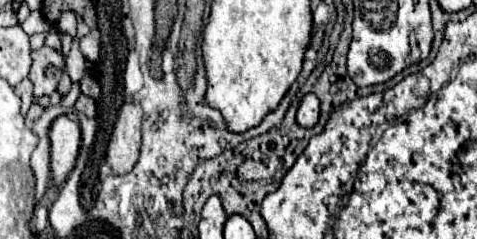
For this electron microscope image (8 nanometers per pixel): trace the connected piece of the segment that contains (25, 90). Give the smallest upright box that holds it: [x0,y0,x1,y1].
[16,78,34,114]

